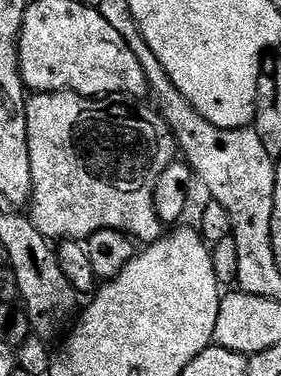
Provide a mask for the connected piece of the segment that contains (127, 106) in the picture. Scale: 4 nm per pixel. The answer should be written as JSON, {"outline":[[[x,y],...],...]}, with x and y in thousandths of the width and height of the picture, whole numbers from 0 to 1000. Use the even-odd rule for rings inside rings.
{"outline":[[[199,239],[189,250],[121,247],[100,263],[89,306],[117,481],[110,577],[125,606],[139,606],[139,617],[153,617],[160,633],[313,638],[327,622],[356,612],[434,612],[502,649],[552,644],[577,630],[580,593],[552,559],[544,513],[566,468],[580,468],[587,449],[623,428],[637,391],[630,370],[616,364],[616,346],[584,311],[502,271],[512,269],[349,258],[338,271],[345,306],[327,324],[302,306],[306,274],[256,245]],[[327,335],[345,354],[331,367],[345,388],[260,388],[260,346],[288,356]]]}

